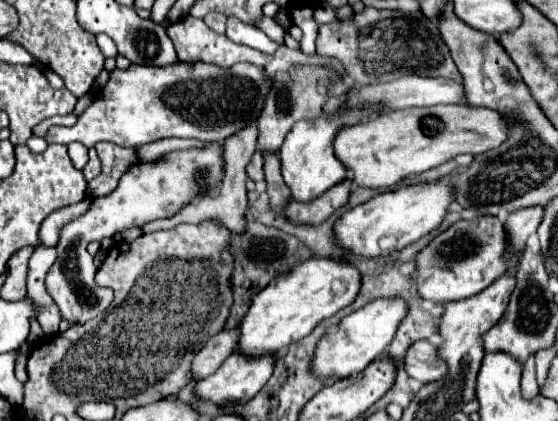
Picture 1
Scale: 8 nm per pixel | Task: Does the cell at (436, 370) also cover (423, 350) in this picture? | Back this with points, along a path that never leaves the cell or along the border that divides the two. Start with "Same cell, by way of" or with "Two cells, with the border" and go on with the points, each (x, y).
Same cell, by way of (431, 362)

